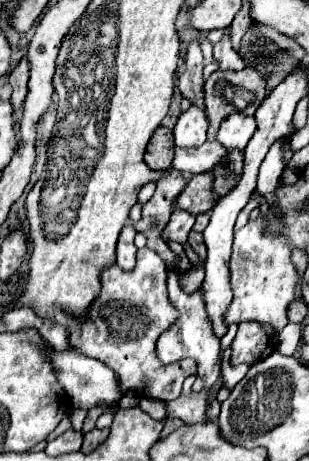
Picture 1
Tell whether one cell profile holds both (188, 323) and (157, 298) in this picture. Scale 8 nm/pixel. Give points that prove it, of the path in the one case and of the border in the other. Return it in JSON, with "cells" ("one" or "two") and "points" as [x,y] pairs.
{"cells":"two","points":[[167,267],[169,299],[171,304],[178,310],[180,316],[175,325],[172,326],[170,330],[167,330],[158,339],[157,349]]}

